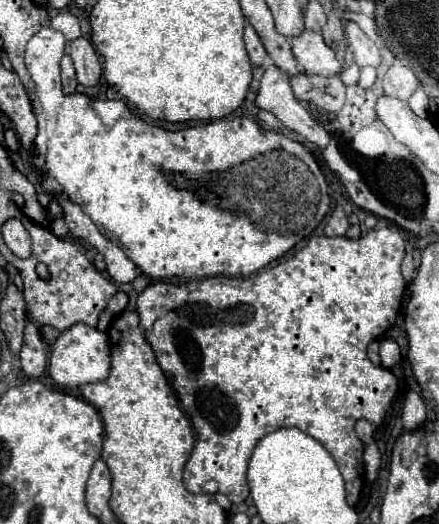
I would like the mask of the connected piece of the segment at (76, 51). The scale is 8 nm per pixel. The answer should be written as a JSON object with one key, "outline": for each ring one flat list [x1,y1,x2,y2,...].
{"outline":[[76,40,70,44,70,56,74,60,78,82,82,86,96,86,102,76,102,62,94,46,86,40]]}

